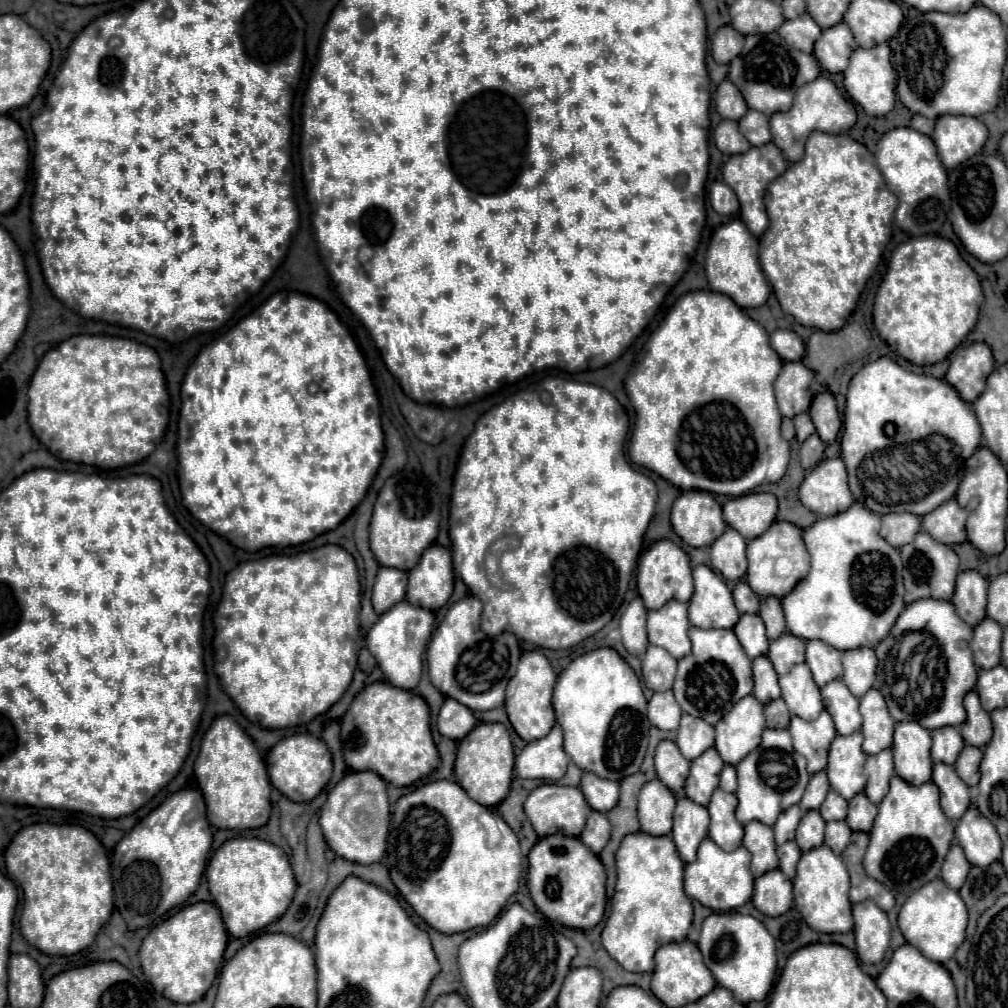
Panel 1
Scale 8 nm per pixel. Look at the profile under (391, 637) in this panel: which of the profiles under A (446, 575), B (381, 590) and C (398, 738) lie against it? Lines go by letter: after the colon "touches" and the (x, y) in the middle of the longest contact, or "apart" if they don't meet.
A: touches (419, 605)
B: touches (392, 606)
C: touches (398, 686)

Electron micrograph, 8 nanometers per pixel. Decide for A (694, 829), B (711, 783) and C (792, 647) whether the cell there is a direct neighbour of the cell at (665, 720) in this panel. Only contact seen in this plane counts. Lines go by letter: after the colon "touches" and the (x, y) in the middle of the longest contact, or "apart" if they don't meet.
A: apart
B: apart
C: apart

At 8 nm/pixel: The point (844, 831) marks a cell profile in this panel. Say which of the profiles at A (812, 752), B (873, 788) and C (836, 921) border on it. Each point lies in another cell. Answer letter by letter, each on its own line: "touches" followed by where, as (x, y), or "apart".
A: apart
B: apart
C: touches (831, 849)

